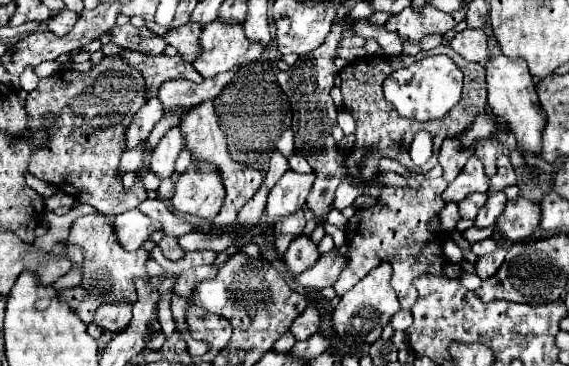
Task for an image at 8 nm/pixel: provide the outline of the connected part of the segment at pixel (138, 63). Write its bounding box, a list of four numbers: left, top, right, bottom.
[123,51,201,97]

